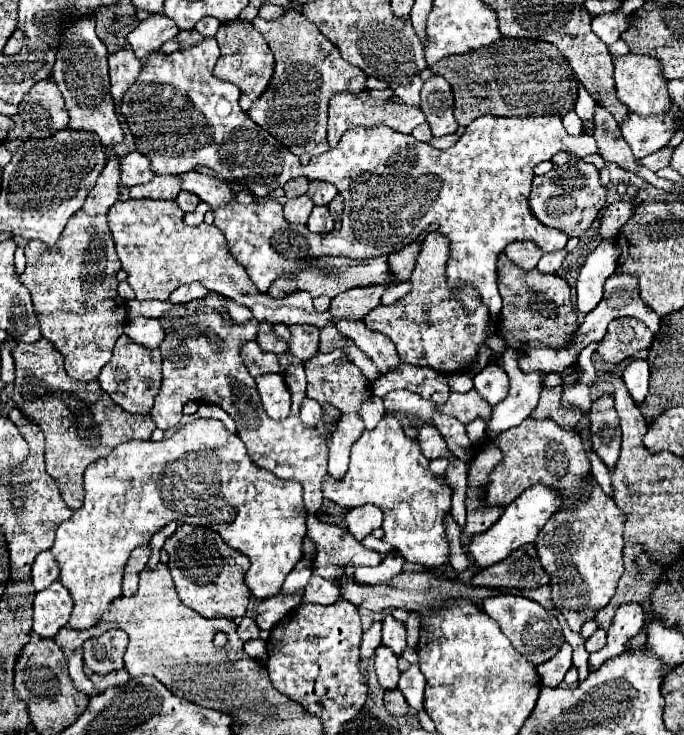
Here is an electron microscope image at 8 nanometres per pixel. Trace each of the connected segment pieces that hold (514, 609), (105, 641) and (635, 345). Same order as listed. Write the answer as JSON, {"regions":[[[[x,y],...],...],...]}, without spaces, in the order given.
{"regions":[[[[500,594],[500,596],[486,598],[482,602],[482,608],[492,620],[498,622],[500,630],[510,638],[510,642],[516,646],[516,650],[534,666],[548,662],[564,644],[564,634],[562,634],[562,628],[560,628],[556,616],[552,616],[548,610],[544,610],[534,600],[528,600],[522,596]]],[[[108,630],[84,642],[84,664],[96,674],[110,674],[122,668],[128,638],[124,630]]],[[[616,318],[610,322],[606,336],[598,344],[598,354],[610,364],[620,364],[622,360],[646,350],[654,340],[654,334],[636,318]]]]}

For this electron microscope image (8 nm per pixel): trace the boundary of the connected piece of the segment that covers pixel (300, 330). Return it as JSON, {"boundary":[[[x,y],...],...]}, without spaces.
{"boundary":[[[298,324],[298,326],[290,326],[290,332],[292,332],[292,340],[290,340],[288,352],[294,358],[306,362],[314,354],[318,354],[318,336],[320,336],[318,328]]]}

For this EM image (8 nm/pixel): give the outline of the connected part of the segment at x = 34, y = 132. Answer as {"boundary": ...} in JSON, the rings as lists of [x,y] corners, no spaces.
{"boundary":[[[52,80],[34,84],[30,94],[18,106],[22,126],[32,140],[54,136],[58,130],[68,128],[68,112],[64,98]]]}

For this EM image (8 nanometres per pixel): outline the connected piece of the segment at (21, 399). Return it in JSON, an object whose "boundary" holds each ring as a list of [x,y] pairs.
{"boundary":[[[40,338],[38,342],[14,342],[12,356],[16,364],[14,400],[18,408],[32,418],[46,436],[46,470],[58,482],[64,502],[78,510],[82,506],[84,470],[108,456],[118,444],[132,438],[150,440],[156,428],[150,416],[130,414],[118,408],[112,398],[100,388],[98,380],[78,382],[64,370],[64,358],[52,342]]]}

